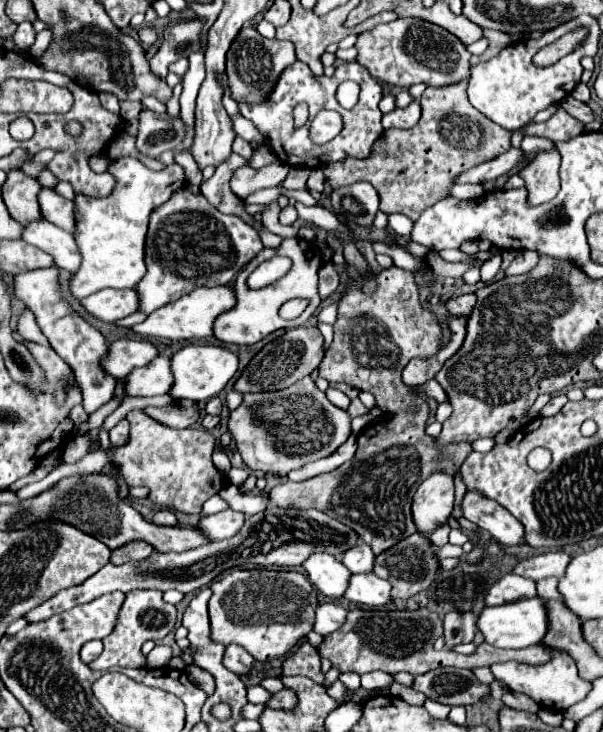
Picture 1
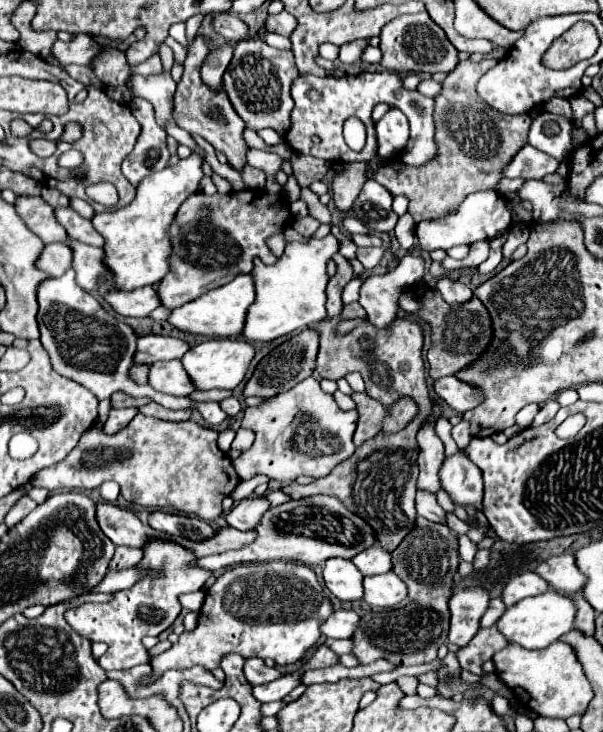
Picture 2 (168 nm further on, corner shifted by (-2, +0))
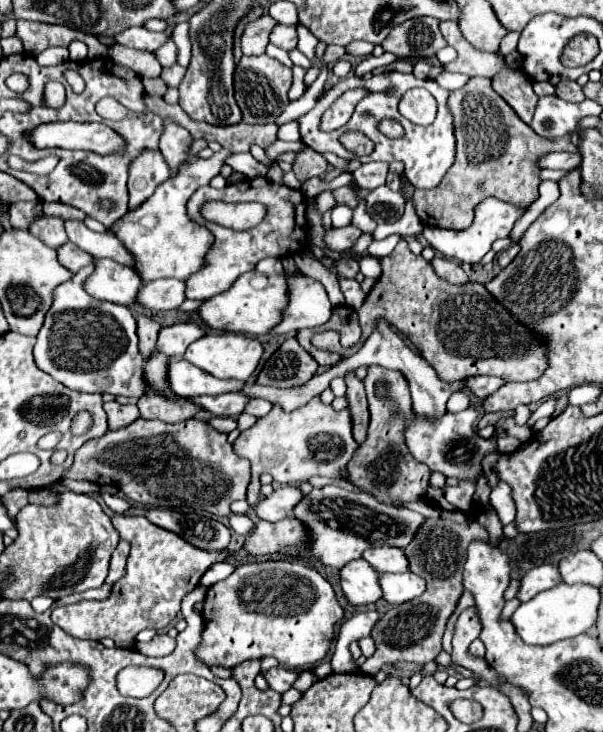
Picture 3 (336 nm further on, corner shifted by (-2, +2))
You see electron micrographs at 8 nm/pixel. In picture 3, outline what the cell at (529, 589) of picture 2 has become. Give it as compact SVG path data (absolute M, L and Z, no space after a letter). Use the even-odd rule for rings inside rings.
M543 564L539 568L531 568L523 578L521 578L521 586L517 592L517 600L519 602L527 602L531 600L535 594L549 590L553 586L561 584L561 576L559 570L553 564Z

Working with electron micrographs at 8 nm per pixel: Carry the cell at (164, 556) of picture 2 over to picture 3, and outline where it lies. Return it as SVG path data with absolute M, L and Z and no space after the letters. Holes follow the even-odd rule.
M113 516L113 526L117 528L117 532L121 534L123 540L131 542L131 554L127 560L127 574L111 588L111 596L107 600L81 600L69 606L61 606L55 608L51 618L57 626L61 626L67 634L75 636L75 638L83 638L83 640L101 640L101 638L113 638L115 646L121 649L135 649L135 636L145 630L145 628L153 628L153 630L161 630L165 628L179 612L181 600L185 594L189 594L193 588L197 588L201 576L213 566L219 564L227 558L227 550L223 552L207 552L207 550L199 550L195 546L191 546L189 542L185 542L181 536L163 530L155 524L151 524L147 518L143 516Z

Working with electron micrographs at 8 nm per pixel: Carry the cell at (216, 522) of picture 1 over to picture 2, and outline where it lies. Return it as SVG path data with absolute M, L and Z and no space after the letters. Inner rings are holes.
M245 498L233 506L233 510L225 516L227 524L237 530L251 530L259 524L263 514L271 508L267 498Z

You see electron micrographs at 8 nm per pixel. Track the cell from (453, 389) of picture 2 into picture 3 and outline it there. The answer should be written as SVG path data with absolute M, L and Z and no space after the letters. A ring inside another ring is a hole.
M473 376L473 378L465 378L463 384L467 384L467 388L463 388L465 392L483 400L491 392L495 392L499 386L503 386L505 382L501 378L493 378L493 376Z

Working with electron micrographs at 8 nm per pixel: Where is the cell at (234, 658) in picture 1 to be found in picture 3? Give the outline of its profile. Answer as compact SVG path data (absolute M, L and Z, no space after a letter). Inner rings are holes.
M283 666L265 670L265 672L261 672L261 676L263 676L263 678L267 680L267 684L269 684L275 692L279 692L279 694L283 694L285 690L289 690L289 688L293 686L293 682L297 680L297 672L287 670L287 668L283 668Z

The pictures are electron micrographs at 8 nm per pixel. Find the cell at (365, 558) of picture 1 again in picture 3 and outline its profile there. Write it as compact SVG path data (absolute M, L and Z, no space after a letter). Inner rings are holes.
M369 548L363 552L363 560L367 560L377 572L407 572L407 558L401 548Z

